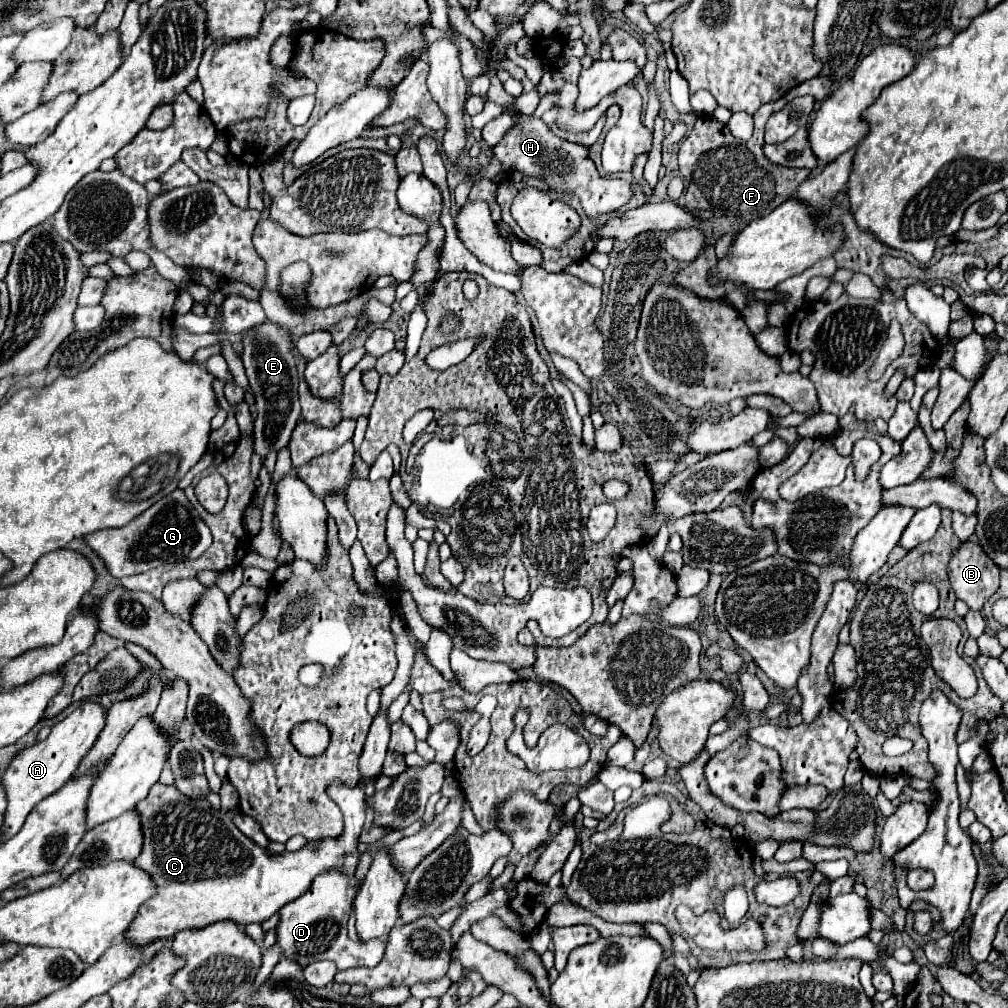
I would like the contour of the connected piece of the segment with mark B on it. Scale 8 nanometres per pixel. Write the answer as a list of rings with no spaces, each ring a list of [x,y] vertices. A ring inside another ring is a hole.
[[[964,541],[956,553],[952,553],[948,563],[948,581],[956,599],[964,601],[972,611],[982,611],[982,605],[998,589],[1000,569],[978,543]]]

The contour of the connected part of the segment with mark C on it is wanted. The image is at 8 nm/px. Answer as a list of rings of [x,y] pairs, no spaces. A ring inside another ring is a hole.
[[[335,780],[328,787],[328,795],[332,795],[332,801],[339,806],[345,820],[344,833],[338,839],[322,839],[318,843],[308,843],[304,849],[290,853],[284,851],[280,855],[270,855],[268,851],[254,845],[248,837],[244,837],[232,819],[222,813],[214,811],[214,807],[206,799],[194,799],[184,797],[174,785],[152,785],[148,797],[136,805],[136,811],[140,815],[142,833],[144,833],[144,845],[140,857],[134,861],[138,869],[144,869],[152,875],[156,881],[156,897],[144,901],[140,905],[140,913],[134,917],[132,925],[128,927],[128,933],[124,937],[130,945],[142,947],[150,941],[172,941],[176,933],[184,929],[202,929],[206,925],[212,925],[216,921],[236,921],[238,925],[248,923],[262,923],[274,913],[278,913],[286,903],[300,897],[312,883],[312,879],[332,867],[342,867],[346,873],[352,873],[358,865],[358,837],[364,825],[364,813],[366,813],[366,795],[360,785],[347,787],[341,781]]]

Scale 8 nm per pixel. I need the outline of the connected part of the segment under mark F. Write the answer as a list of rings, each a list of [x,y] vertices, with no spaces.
[[[700,117],[678,153],[678,169],[686,181],[686,209],[708,209],[714,211],[714,215],[728,215],[748,223],[792,199],[796,187],[808,179],[812,171],[774,165],[764,157],[762,147],[764,127],[756,127],[754,137],[740,141],[714,117]]]

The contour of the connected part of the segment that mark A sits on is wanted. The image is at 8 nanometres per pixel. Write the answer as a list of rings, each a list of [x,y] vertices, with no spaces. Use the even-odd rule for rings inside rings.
[[[82,703],[64,721],[52,727],[52,733],[46,741],[40,741],[14,757],[14,761],[2,775],[2,785],[8,797],[8,807],[4,813],[4,841],[14,837],[22,829],[28,813],[42,799],[56,793],[74,775],[82,757],[90,751],[100,731],[104,729],[104,721],[106,713],[98,703]]]

